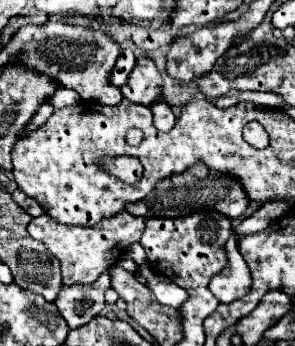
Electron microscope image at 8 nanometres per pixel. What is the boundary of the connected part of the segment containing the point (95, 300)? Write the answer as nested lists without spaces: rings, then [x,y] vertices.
[[[103,274],[91,286],[63,286],[59,298],[55,298],[55,306],[59,308],[61,316],[69,324],[69,328],[79,328],[87,322],[77,322],[77,310],[81,312],[95,312],[103,306],[105,290],[111,286],[109,274]]]

